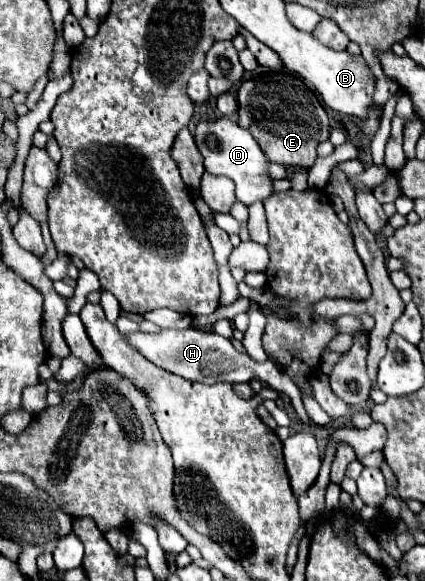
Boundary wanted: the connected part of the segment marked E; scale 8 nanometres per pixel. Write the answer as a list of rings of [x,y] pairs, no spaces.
[[[274,72],[270,76],[244,80],[236,98],[240,114],[238,124],[256,138],[270,162],[306,170],[314,164],[316,146],[330,138],[330,122],[316,94],[302,82],[298,74]]]

